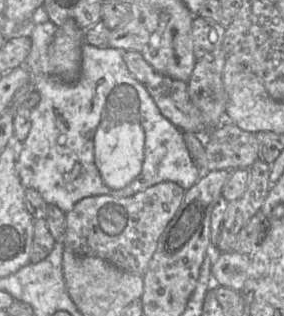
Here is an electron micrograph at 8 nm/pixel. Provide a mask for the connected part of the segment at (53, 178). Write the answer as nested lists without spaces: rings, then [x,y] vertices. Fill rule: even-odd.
[[[48,19],[41,23],[33,23],[28,34],[31,40],[31,50],[24,60],[24,66],[31,75],[30,82],[40,95],[40,102],[31,110],[31,129],[28,136],[22,143],[19,143],[17,170],[24,187],[37,190],[47,204],[58,206],[64,213],[71,211],[75,204],[85,197],[112,195],[126,198],[164,181],[175,182],[184,190],[190,189],[200,178],[200,170],[190,156],[184,141],[183,132],[161,113],[147,89],[130,73],[123,58],[123,52],[127,50],[118,50],[109,46],[95,47],[84,41],[81,46],[82,65],[80,78],[77,82],[68,84],[61,81],[56,76],[49,74],[48,48],[54,39],[57,28],[58,27]]]

